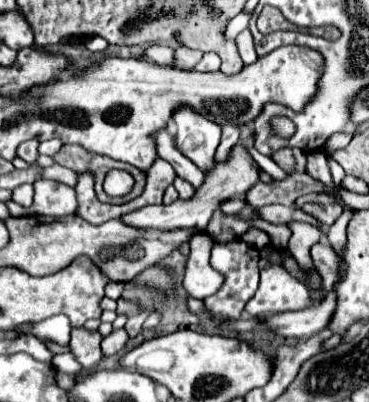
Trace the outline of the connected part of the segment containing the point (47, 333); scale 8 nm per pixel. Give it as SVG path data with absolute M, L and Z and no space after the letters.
M54 315L36 325L22 325L20 331L34 333L40 339L50 339L60 345L68 345L68 341L70 341L70 323L68 323L66 315Z

